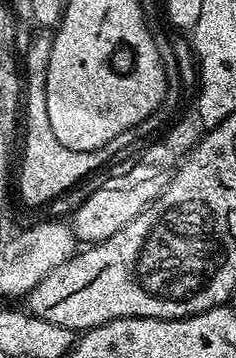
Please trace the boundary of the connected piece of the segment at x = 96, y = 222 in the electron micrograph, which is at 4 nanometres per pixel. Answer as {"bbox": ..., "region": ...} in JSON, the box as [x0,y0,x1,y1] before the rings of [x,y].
{"bbox":[73,162,168,245],"region":[[[136,162],[127,172],[117,173],[106,179],[92,195],[87,196],[83,204],[76,209],[73,216],[73,230],[76,240],[83,245],[104,243],[117,229],[125,229],[157,196],[166,189],[168,176],[156,173],[153,168]]]}

